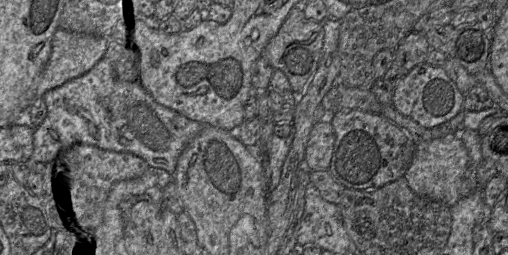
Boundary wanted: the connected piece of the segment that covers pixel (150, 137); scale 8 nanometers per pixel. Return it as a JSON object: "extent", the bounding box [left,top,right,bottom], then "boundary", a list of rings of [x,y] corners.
{"extent":[28,57,204,174],"boundary":[[[103,57],[82,76],[67,81],[43,95],[47,116],[33,134],[33,153],[28,162],[53,163],[70,147],[77,144],[93,144],[115,152],[129,152],[142,158],[152,169],[163,169],[173,174],[181,153],[201,132],[204,126],[178,112],[157,103],[139,82],[121,81],[117,77],[116,64]]]}

